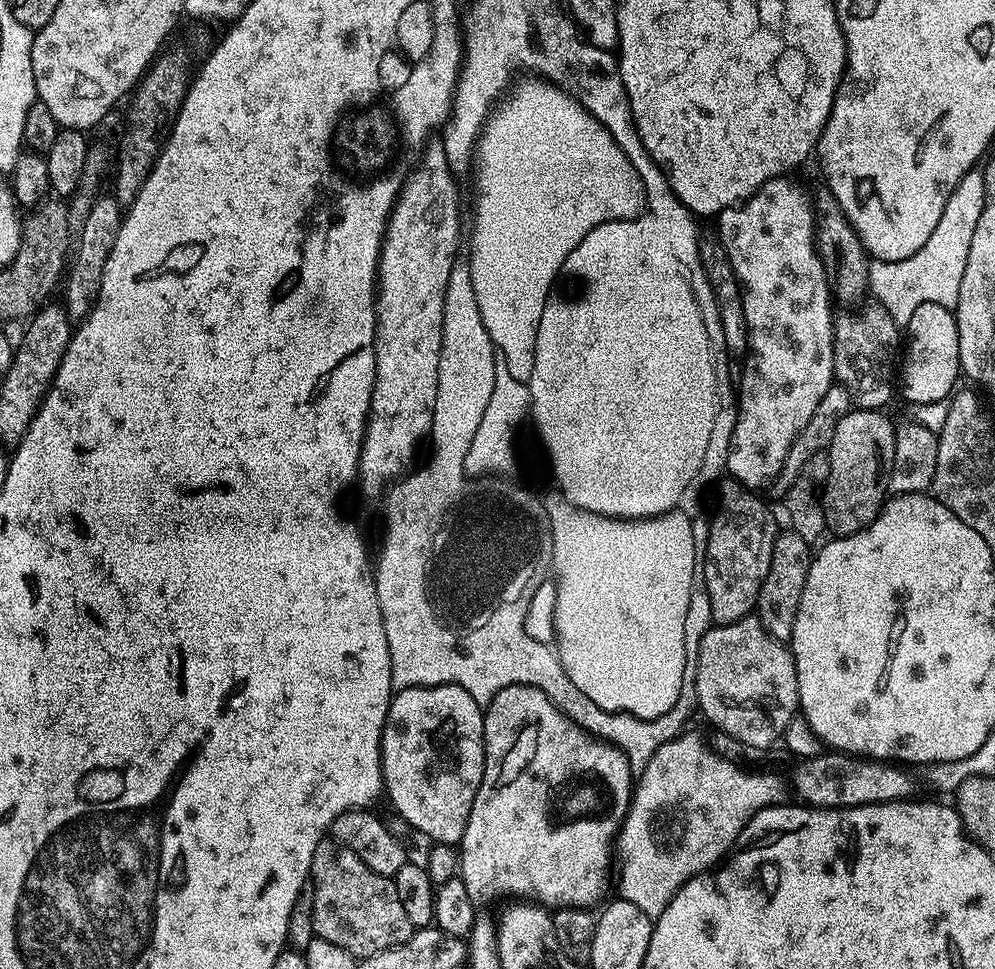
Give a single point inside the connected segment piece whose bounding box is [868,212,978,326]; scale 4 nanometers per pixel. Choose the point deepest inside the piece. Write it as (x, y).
(900, 286)

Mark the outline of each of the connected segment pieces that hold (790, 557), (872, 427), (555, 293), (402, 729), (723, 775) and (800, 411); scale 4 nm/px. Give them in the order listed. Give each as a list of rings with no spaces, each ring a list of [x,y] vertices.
[[[781,531],[772,544],[770,570],[762,582],[762,590],[758,590],[755,615],[760,617],[762,626],[775,640],[788,642],[792,639],[794,618],[798,614],[798,602],[802,598],[802,586],[806,586],[806,578],[810,574],[810,566],[814,548],[807,540],[803,540],[797,532]]]
[[[874,408],[849,410],[834,430],[834,438],[826,450],[830,474],[820,497],[824,522],[833,537],[849,536],[869,528],[884,506],[896,441],[896,424],[884,414]]]
[[[641,214],[634,220],[606,222],[602,226],[592,228],[590,234],[586,234],[586,238],[582,238],[582,242],[574,246],[558,277],[558,287],[549,292],[548,301],[542,310],[542,322],[538,324],[534,370],[526,382],[526,387],[535,392],[537,419],[544,429],[544,436],[548,440],[549,448],[553,450],[553,456],[556,456],[558,470],[572,472],[572,493],[568,495],[569,502],[606,512],[651,512],[653,516],[660,516],[671,511],[669,505],[680,495],[684,484],[693,476],[693,472],[696,472],[697,465],[700,465],[712,424],[715,397],[711,364],[708,361],[708,349],[711,346],[702,310],[694,298],[694,290],[684,269],[680,267],[678,258],[674,258],[674,250],[670,250],[670,242],[666,242],[666,234],[662,226],[658,226],[655,216]]]
[[[435,684],[429,688],[399,689],[392,697],[386,714],[384,732],[380,736],[380,768],[384,771],[384,792],[392,799],[392,804],[396,807],[395,815],[403,820],[409,829],[417,828],[422,835],[429,836],[432,839],[430,841],[436,844],[459,845],[484,773],[484,708],[478,702],[474,702],[474,698],[470,698],[470,694],[462,690],[462,686]]]
[[[685,730],[679,736],[675,736],[670,742],[658,746],[658,750],[654,750],[652,757],[644,763],[643,768],[639,769],[638,779],[635,781],[632,790],[632,803],[628,806],[628,813],[624,819],[624,825],[620,828],[618,837],[618,876],[620,872],[619,895],[622,899],[638,906],[643,914],[655,918],[662,914],[662,910],[666,910],[666,906],[674,898],[674,894],[688,879],[696,876],[700,872],[715,869],[720,861],[736,847],[738,834],[742,834],[742,830],[750,822],[752,814],[742,814],[738,810],[738,805],[748,796],[754,796],[752,791],[748,789],[748,783],[756,775],[757,773],[755,771],[744,769],[744,766],[741,766],[737,761],[722,758],[712,749],[711,743],[707,739],[703,740],[698,733],[691,732],[691,730]]]
[[[777,178],[766,182],[747,200],[741,200],[733,208],[722,210],[718,217],[718,233],[722,246],[725,247],[726,254],[729,256],[730,266],[736,272],[736,279],[743,292],[744,308],[746,316],[746,326],[748,327],[748,354],[743,361],[743,371],[738,379],[738,403],[736,404],[736,425],[732,431],[732,442],[728,445],[726,453],[727,475],[739,484],[744,484],[753,490],[760,490],[760,487],[771,485],[776,479],[776,475],[782,470],[786,458],[790,454],[790,446],[798,438],[798,434],[810,422],[814,410],[818,410],[818,402],[822,402],[826,390],[834,382],[832,374],[832,321],[834,319],[834,307],[832,308],[833,297],[830,295],[830,285],[822,262],[816,253],[814,243],[814,208],[810,203],[809,197],[804,196],[804,192],[796,184],[791,184],[791,179]]]

